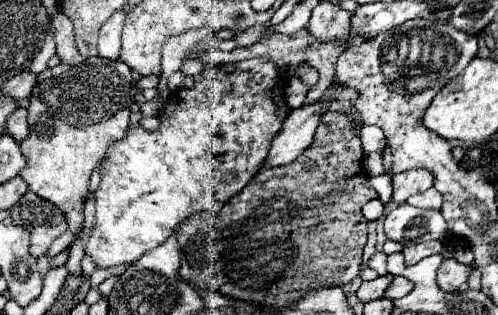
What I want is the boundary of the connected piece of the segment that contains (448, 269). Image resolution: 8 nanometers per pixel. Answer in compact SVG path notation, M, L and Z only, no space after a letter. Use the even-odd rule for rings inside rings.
M448 258L440 264L438 268L438 286L442 290L456 290L460 284L464 284L470 276L470 266L464 266L460 262L456 262L454 258Z

